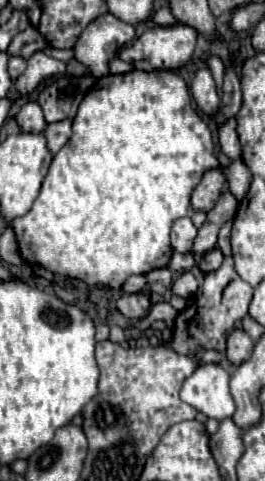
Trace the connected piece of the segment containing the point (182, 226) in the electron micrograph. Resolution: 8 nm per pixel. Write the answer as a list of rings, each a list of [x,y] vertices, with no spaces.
[[[189,216],[179,218],[179,220],[173,222],[171,244],[173,244],[173,250],[175,252],[181,252],[181,254],[191,252],[193,242],[195,242],[195,236],[197,236],[197,228],[193,226],[193,222],[191,222]]]

